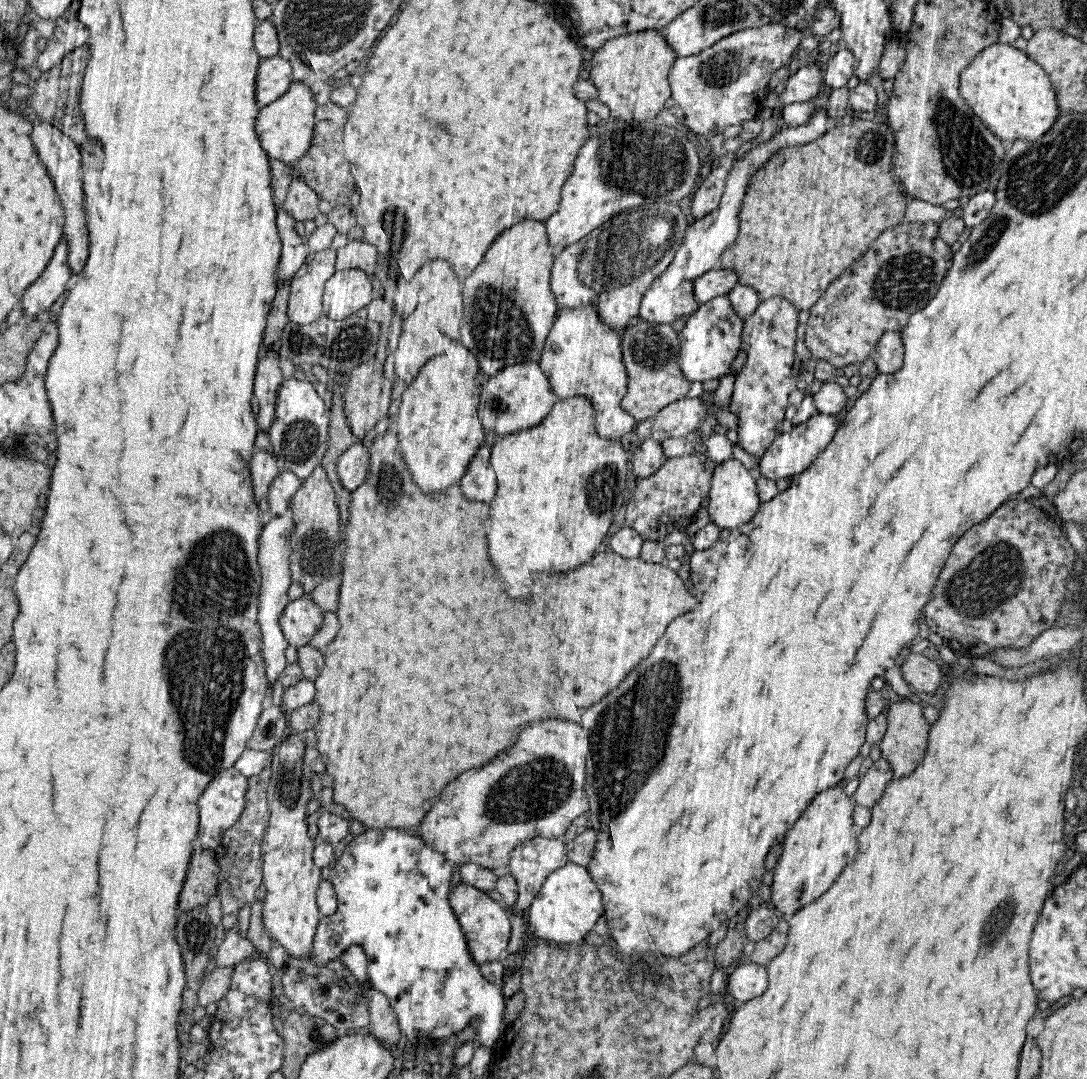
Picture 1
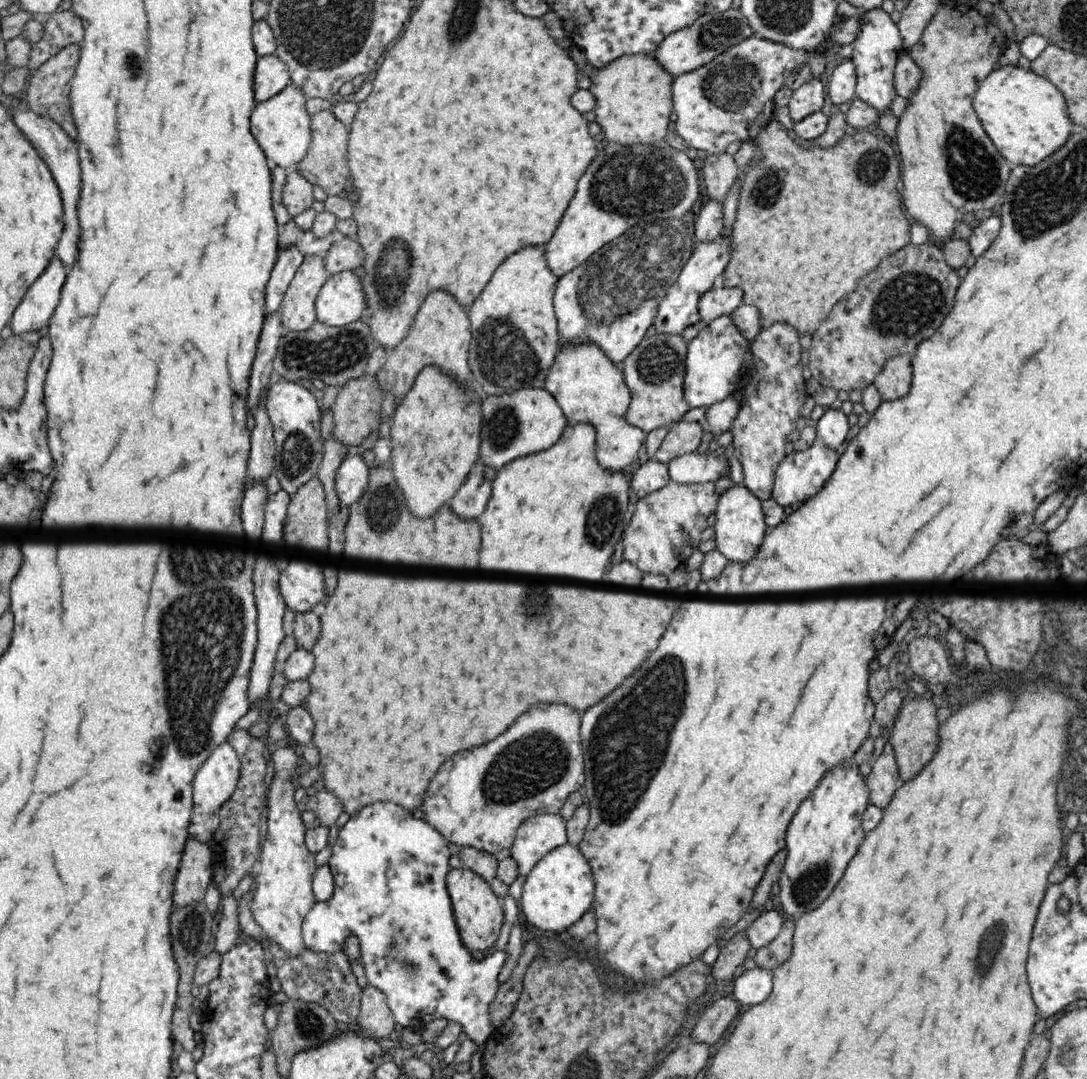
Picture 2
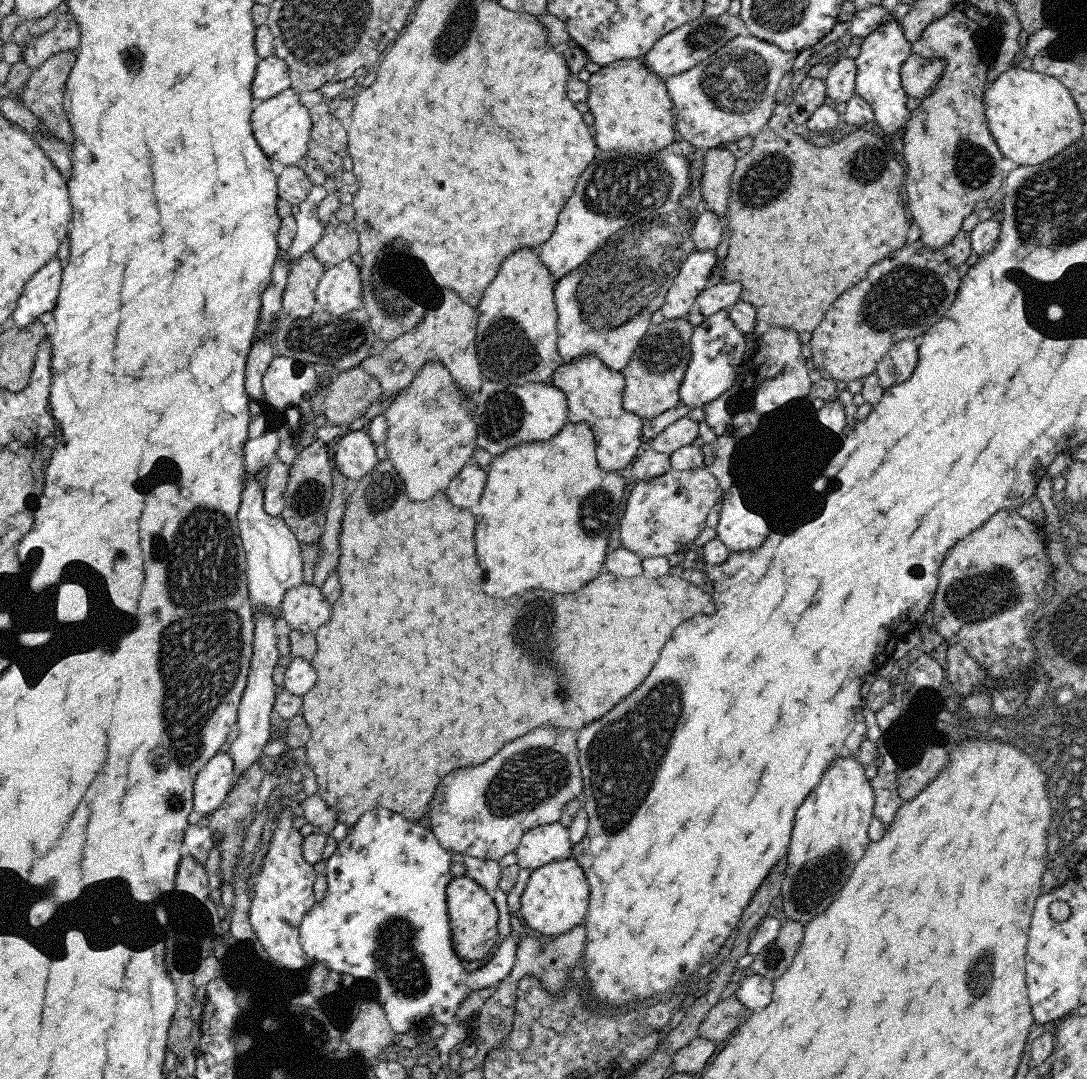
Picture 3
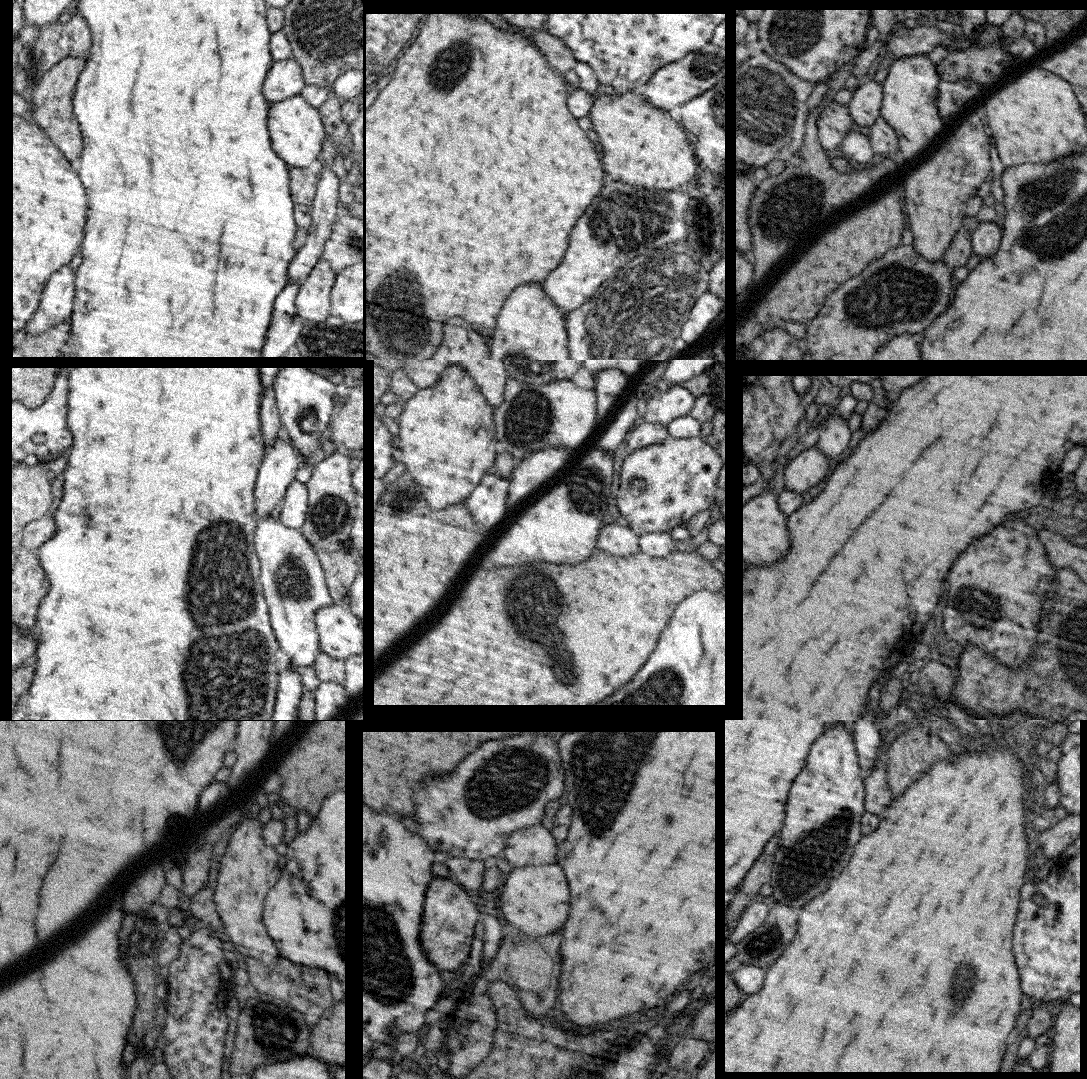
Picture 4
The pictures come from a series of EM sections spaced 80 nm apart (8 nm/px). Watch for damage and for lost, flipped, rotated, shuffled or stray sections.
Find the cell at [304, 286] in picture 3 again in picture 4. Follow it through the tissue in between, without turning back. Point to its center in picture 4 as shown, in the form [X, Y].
[315, 299]

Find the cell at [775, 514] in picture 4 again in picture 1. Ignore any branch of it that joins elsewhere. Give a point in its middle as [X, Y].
[732, 500]

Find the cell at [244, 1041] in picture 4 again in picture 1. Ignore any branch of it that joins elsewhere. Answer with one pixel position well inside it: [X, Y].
[303, 1034]

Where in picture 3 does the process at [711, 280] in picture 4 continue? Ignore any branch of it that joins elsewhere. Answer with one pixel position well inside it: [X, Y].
[706, 232]

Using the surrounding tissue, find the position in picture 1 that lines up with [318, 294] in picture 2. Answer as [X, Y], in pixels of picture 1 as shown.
[323, 292]

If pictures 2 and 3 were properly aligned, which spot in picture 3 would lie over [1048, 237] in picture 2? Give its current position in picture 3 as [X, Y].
[1048, 229]

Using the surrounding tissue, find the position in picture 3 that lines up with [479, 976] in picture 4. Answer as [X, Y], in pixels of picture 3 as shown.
[497, 972]

